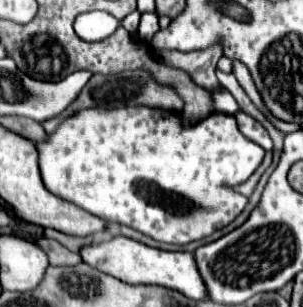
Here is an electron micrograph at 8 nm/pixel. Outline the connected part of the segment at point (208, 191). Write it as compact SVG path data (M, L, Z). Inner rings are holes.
M119 107L119 109L109 109L109 111L105 111L105 109L79 111L71 119L63 121L59 125L59 129L53 135L49 135L49 139L45 143L37 143L37 149L39 149L39 169L41 169L43 183L57 197L75 203L77 207L89 211L91 215L97 215L97 217L105 219L107 223L121 223L121 225L127 225L127 227L133 227L133 229L141 231L143 235L147 235L147 237L151 237L155 241L173 243L173 245L187 245L191 241L203 239L203 237L211 235L213 231L223 229L225 225L229 225L245 209L245 205L249 203L249 199L245 195L237 193L233 187L239 185L239 183L245 183L255 173L255 169L261 165L261 161L265 157L265 151L257 143L249 141L239 131L235 115L213 113L213 115L209 115L207 119L199 121L193 127L183 127L183 123L179 119L179 113L165 111L165 109L145 109L145 107Z

